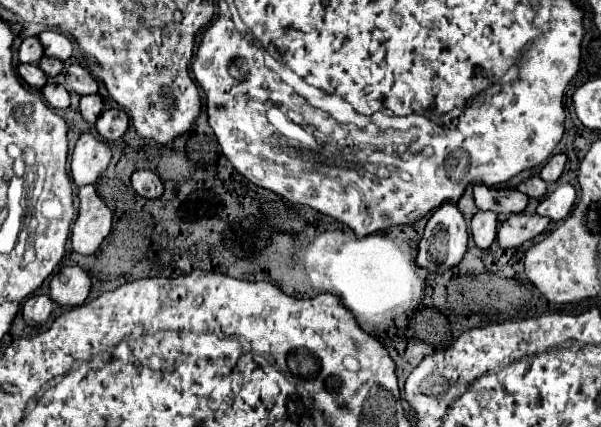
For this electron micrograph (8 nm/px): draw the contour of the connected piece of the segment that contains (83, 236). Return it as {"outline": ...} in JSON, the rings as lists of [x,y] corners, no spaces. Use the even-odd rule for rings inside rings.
{"outline":[[[92,185],[78,189],[80,213],[72,227],[72,249],[80,255],[92,255],[112,229],[112,213],[98,197]]]}

